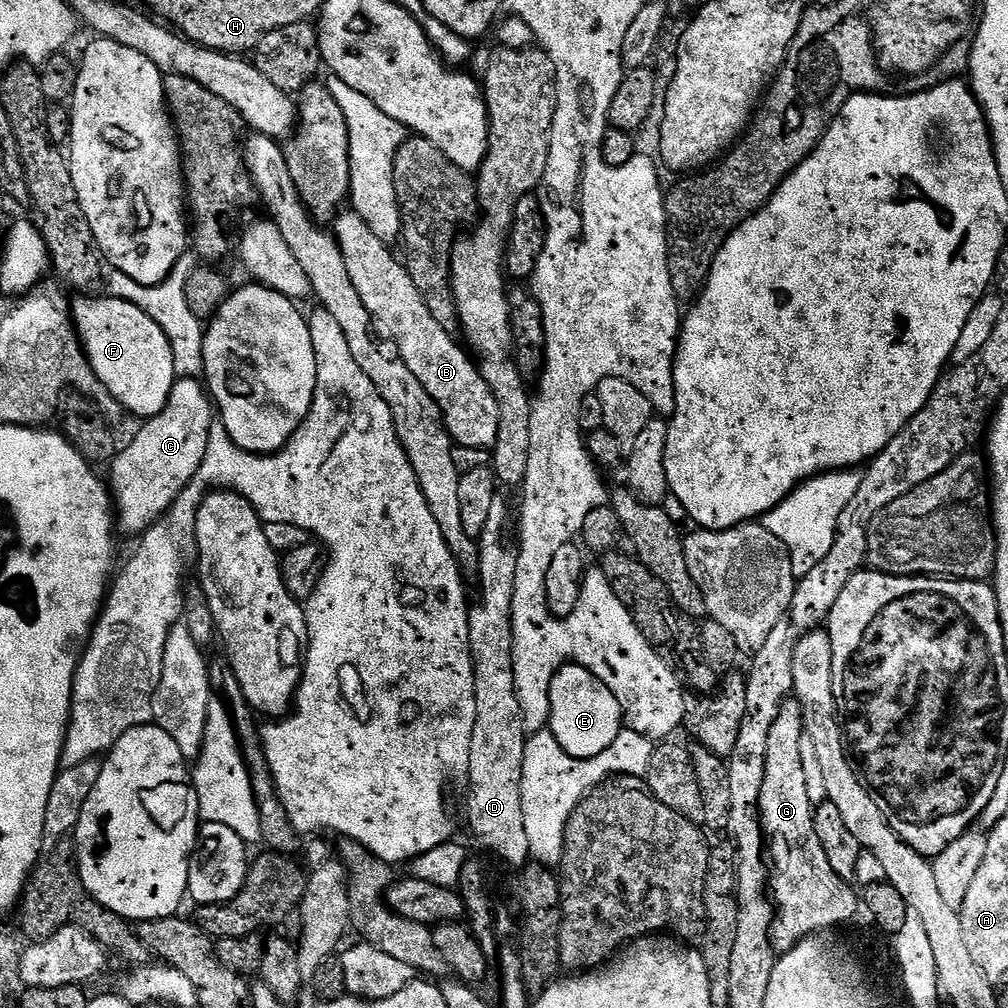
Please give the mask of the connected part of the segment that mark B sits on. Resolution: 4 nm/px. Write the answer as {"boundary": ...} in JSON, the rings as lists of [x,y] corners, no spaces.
{"boundary":[[[344,210],[335,217],[336,232],[334,239],[340,246],[340,252],[344,255],[346,270],[350,274],[350,282],[354,282],[354,290],[358,290],[358,298],[362,298],[362,306],[371,314],[373,321],[384,327],[384,332],[389,336],[398,355],[410,366],[410,374],[422,382],[422,386],[434,398],[443,415],[444,424],[447,426],[448,435],[460,447],[491,449],[497,440],[499,430],[499,410],[497,399],[493,392],[486,386],[486,382],[480,377],[479,367],[474,363],[473,357],[452,337],[453,333],[442,327],[438,318],[430,314],[422,294],[418,294],[418,286],[414,286],[407,267],[399,259],[392,257],[393,249],[384,244],[358,213]]]}

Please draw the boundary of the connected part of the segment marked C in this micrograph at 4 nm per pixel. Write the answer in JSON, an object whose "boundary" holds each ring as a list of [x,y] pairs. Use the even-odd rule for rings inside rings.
{"boundary":[[[196,378],[177,379],[170,390],[165,408],[152,419],[145,419],[139,425],[134,442],[130,442],[130,446],[126,446],[126,450],[115,453],[116,461],[112,464],[110,488],[114,493],[115,507],[118,509],[119,531],[121,528],[122,531],[139,537],[167,512],[178,498],[179,492],[197,473],[202,462],[209,459],[208,435],[212,432],[212,416],[214,420],[214,404],[205,385]]]}

